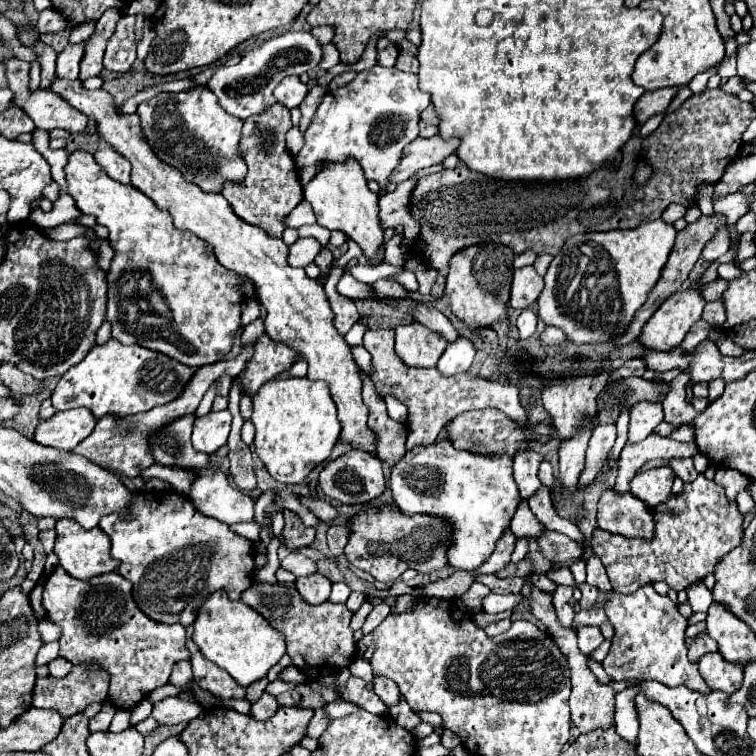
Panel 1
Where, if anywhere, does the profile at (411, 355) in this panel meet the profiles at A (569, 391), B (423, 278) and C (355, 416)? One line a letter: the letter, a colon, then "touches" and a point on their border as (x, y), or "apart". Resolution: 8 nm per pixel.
A: apart
B: apart
C: apart

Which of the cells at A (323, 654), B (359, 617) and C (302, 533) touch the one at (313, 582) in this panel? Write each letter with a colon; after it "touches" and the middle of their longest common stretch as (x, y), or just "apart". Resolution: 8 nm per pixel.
A: touches (304, 598)
B: apart
C: apart

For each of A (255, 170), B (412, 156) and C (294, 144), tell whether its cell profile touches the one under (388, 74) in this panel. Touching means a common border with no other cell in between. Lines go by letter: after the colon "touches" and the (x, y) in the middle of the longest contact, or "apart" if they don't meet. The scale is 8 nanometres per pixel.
A: touches (295, 162)
B: touches (401, 157)
C: touches (302, 146)

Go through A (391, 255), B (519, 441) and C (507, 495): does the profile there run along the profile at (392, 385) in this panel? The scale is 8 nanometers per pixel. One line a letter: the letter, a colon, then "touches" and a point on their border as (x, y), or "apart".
A: apart
B: touches (487, 407)
C: touches (420, 446)

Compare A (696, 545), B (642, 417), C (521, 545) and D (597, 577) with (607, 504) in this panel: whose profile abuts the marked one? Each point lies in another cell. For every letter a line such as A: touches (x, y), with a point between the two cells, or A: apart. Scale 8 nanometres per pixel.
A: touches (633, 537)
B: apart
C: apart
D: apart

